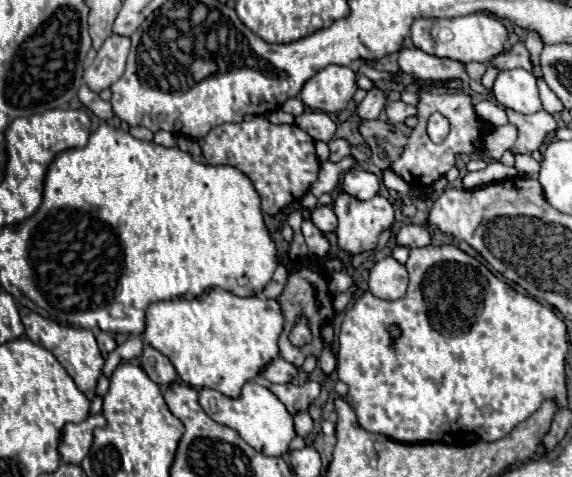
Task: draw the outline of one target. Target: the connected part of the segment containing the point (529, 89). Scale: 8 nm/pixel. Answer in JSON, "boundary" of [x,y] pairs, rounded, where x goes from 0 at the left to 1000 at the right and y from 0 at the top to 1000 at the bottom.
{"boundary":[[[914,143],[876,147],[865,164],[862,197],[876,222],[911,239],[932,239],[949,226],[939,189],[939,164]]]}

